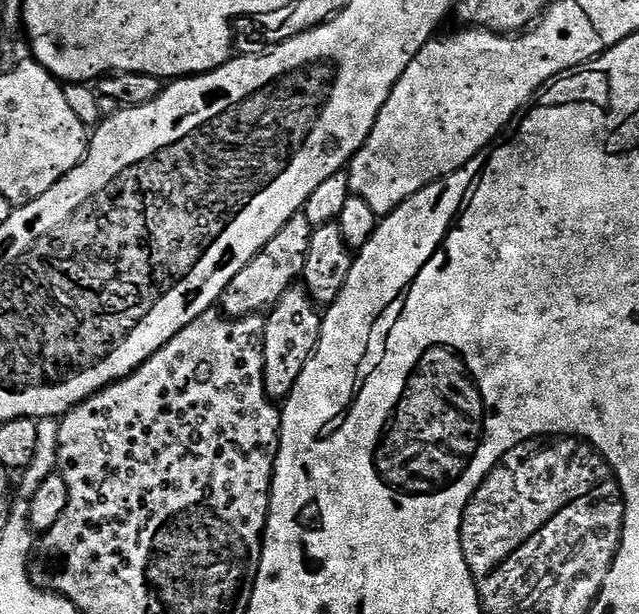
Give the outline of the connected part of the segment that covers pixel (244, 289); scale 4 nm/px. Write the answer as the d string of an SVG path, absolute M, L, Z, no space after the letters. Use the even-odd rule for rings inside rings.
M302 210L292 215L290 222L286 222L286 226L282 226L282 230L278 230L278 234L274 234L274 238L270 238L270 242L266 242L266 246L262 246L262 250L234 274L234 278L230 278L230 286L226 286L218 301L219 311L229 318L267 313L290 285L303 277L312 230L310 218L306 218Z

